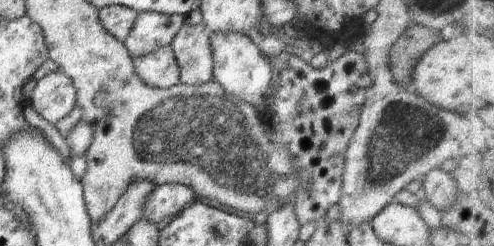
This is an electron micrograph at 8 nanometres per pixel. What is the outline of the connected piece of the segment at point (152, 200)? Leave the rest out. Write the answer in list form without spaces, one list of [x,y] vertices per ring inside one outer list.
[[[182,184],[156,185],[156,188],[146,196],[142,218],[158,224],[168,216],[176,216],[190,205],[196,196],[188,186]]]

